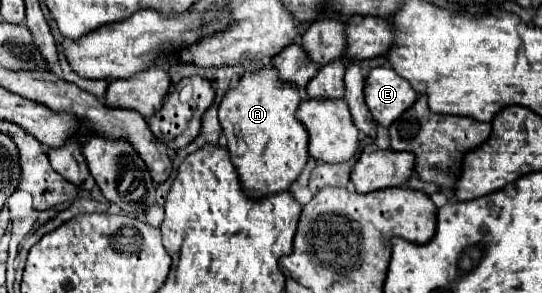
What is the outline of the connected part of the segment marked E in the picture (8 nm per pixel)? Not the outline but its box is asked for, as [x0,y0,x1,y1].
[364,67,418,127]

